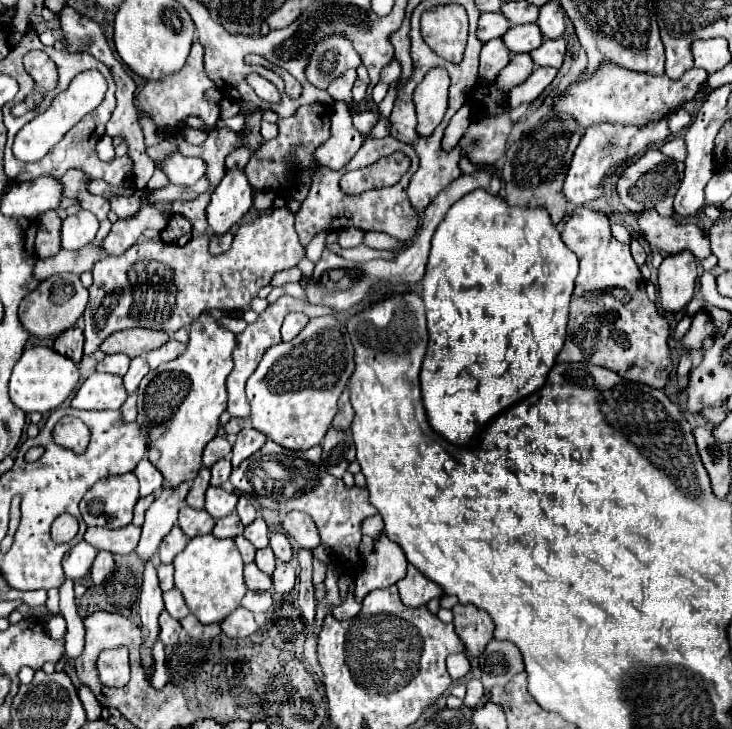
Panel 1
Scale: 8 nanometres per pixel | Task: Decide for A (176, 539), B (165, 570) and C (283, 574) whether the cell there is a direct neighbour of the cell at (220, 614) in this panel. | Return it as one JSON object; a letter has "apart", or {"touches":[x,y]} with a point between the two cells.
{"A":{"touches":[181,551]},"B":{"touches":[173,574]},"C":"apart"}

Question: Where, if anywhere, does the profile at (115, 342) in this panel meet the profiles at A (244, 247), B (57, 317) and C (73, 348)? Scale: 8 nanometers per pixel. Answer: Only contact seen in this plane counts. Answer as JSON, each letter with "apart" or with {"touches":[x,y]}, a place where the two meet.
{"A":{"touches":[130,328]},"B":"apart","C":"apart"}

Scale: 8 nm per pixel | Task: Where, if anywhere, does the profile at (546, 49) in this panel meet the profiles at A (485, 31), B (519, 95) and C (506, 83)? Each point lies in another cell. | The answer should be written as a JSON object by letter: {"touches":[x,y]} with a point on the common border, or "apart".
{"A":"apart","B":{"touches":[547,66]},"C":{"touches":[532,60]}}

